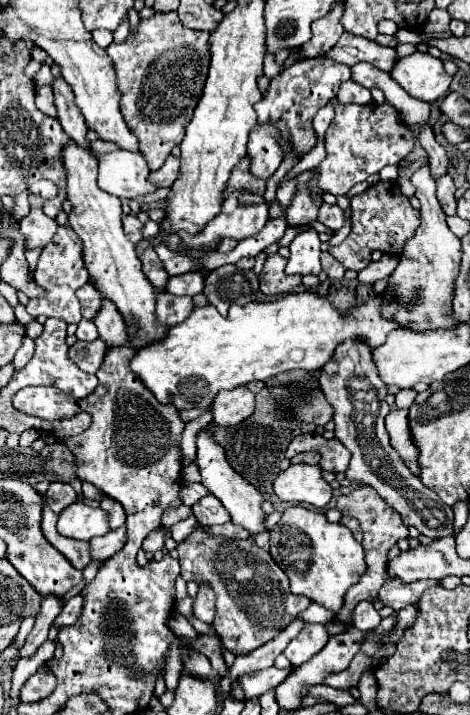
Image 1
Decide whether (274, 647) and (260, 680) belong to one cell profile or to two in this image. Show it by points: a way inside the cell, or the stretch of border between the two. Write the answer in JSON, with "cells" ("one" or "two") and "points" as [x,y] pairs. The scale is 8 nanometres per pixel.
{"cells":"two","points":[[246,698],[243,688],[238,684],[239,678],[245,674],[261,671],[274,665]]}

